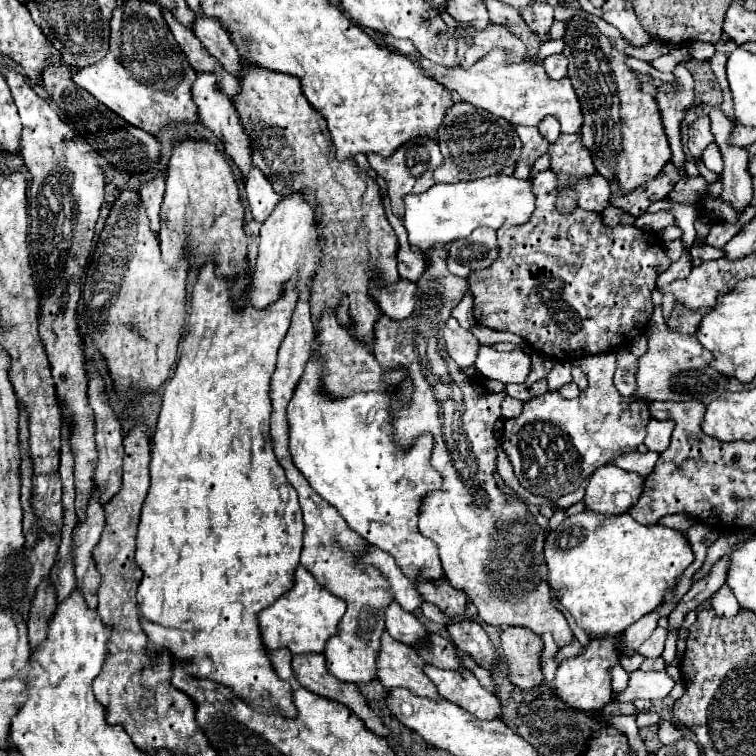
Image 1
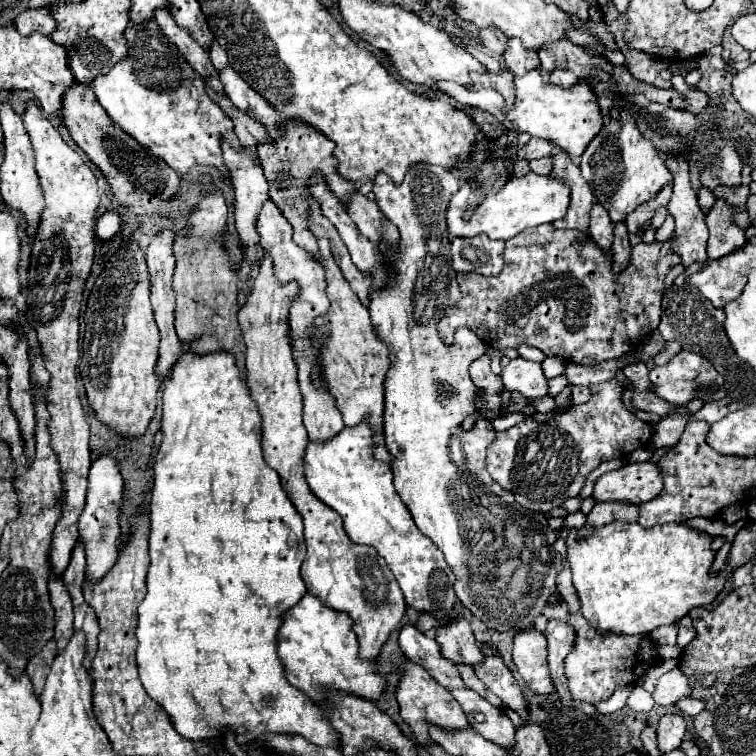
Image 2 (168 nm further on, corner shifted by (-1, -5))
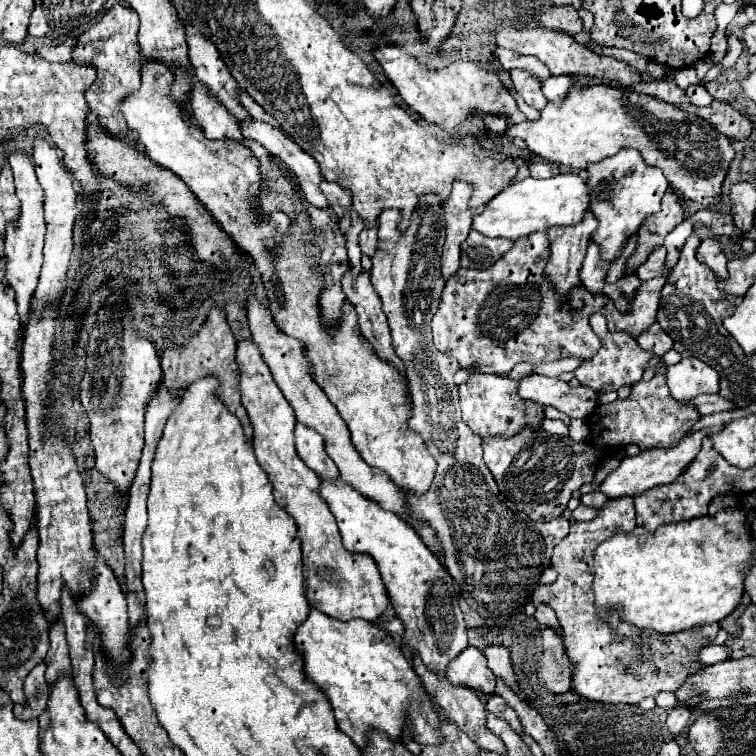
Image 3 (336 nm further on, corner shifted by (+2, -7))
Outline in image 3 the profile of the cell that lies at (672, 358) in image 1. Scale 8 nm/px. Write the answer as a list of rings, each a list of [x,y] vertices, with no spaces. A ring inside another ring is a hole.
[[[682,358],[678,364],[672,364],[666,368],[666,384],[670,388],[670,394],[674,400],[692,400],[700,394],[716,394],[718,392],[718,374],[714,368],[704,364],[696,358]]]

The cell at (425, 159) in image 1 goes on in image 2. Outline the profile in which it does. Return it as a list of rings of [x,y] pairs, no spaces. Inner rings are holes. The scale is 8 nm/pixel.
[[[417,164],[413,166],[403,184],[401,186],[395,186],[391,182],[391,178],[387,174],[381,174],[375,178],[373,182],[373,194],[375,194],[375,200],[377,200],[377,206],[379,210],[383,212],[383,216],[393,222],[399,230],[399,254],[387,254],[387,250],[383,250],[383,258],[387,258],[387,262],[391,262],[391,266],[395,266],[395,274],[399,274],[399,282],[395,282],[395,286],[391,286],[391,290],[371,290],[371,304],[369,304],[369,312],[371,312],[371,320],[373,320],[373,326],[379,334],[379,338],[389,346],[389,358],[391,358],[391,368],[387,372],[387,378],[385,378],[385,440],[387,440],[387,448],[391,452],[391,456],[395,458],[393,464],[391,464],[391,470],[393,470],[393,482],[395,482],[395,490],[397,494],[401,496],[403,504],[409,508],[417,528],[445,554],[445,562],[449,564],[449,568],[453,570],[453,574],[456,576],[456,583],[453,584],[453,589],[457,592],[457,598],[461,600],[461,604],[465,608],[469,608],[479,620],[483,620],[489,628],[497,630],[497,632],[507,632],[507,630],[527,630],[531,620],[535,620],[543,606],[547,604],[547,598],[557,590],[555,588],[555,576],[557,576],[557,570],[555,570],[555,540],[557,540],[557,534],[555,530],[547,524],[547,518],[543,514],[535,514],[531,510],[523,510],[523,506],[519,506],[513,498],[511,498],[511,492],[509,490],[503,490],[485,470],[485,452],[487,452],[487,446],[493,442],[495,438],[495,430],[491,426],[489,420],[477,420],[475,426],[471,430],[463,430],[461,428],[461,422],[475,410],[471,406],[471,396],[475,394],[475,384],[471,382],[469,378],[469,364],[475,360],[475,358],[481,358],[485,352],[487,352],[487,344],[481,342],[481,340],[471,340],[471,338],[461,338],[457,340],[455,346],[445,346],[437,334],[437,322],[439,318],[443,316],[443,310],[447,310],[447,306],[455,304],[461,294],[459,294],[459,284],[455,282],[455,270],[451,266],[451,252],[449,252],[449,246],[451,246],[451,236],[447,236],[447,220],[445,220],[445,212],[447,212],[447,202],[451,200],[451,194],[455,194],[459,190],[459,180],[455,178],[455,174],[451,174],[449,170],[441,168],[441,166],[429,166],[429,164]]]

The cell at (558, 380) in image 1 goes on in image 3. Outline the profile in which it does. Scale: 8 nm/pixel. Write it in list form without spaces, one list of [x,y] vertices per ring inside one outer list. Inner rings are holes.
[[[592,314],[590,316],[590,326],[596,334],[602,334],[602,348],[596,352],[594,358],[582,362],[576,370],[574,376],[582,386],[594,388],[596,392],[608,392],[608,390],[618,390],[622,384],[634,384],[642,378],[646,362],[652,358],[650,352],[644,352],[632,336],[626,336],[626,332],[608,332],[606,328],[606,316],[604,314]]]

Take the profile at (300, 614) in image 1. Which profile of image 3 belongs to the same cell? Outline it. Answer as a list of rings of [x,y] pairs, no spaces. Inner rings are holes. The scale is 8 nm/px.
[[[312,608],[296,630],[294,646],[304,658],[306,678],[328,696],[338,728],[348,734],[356,746],[364,744],[368,728],[380,728],[398,740],[406,724],[406,712],[410,712],[416,742],[440,744],[442,736],[438,732],[434,704],[428,700],[420,678],[386,630],[360,618],[340,622]]]

